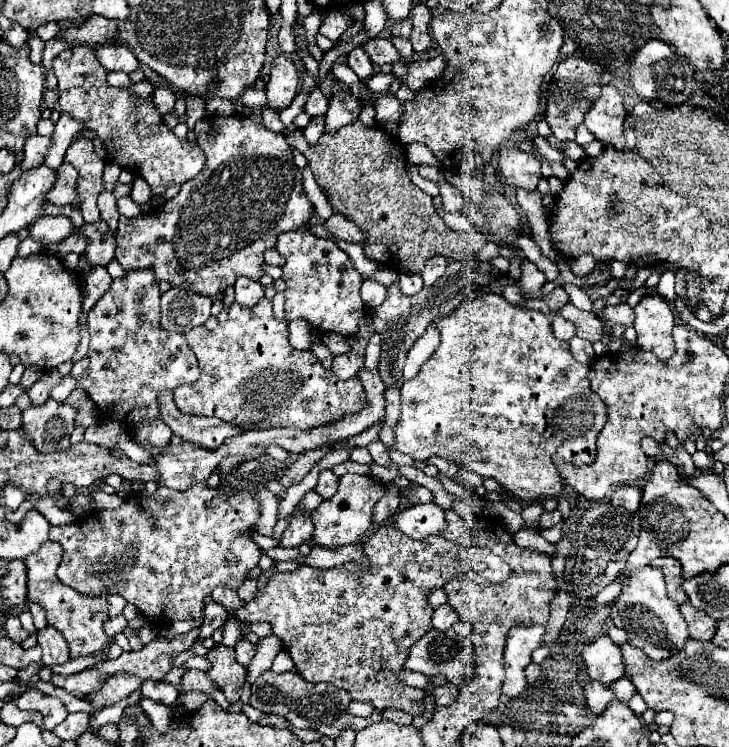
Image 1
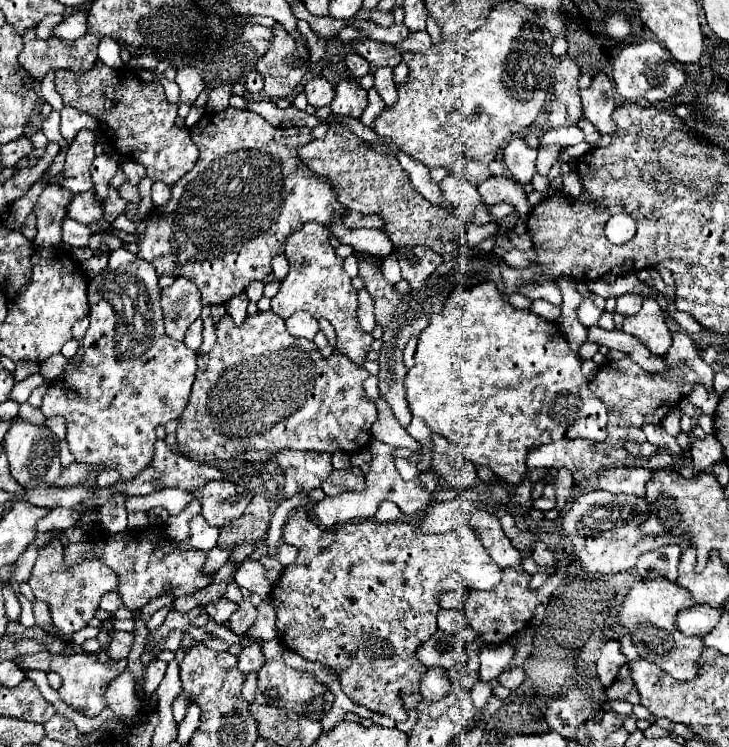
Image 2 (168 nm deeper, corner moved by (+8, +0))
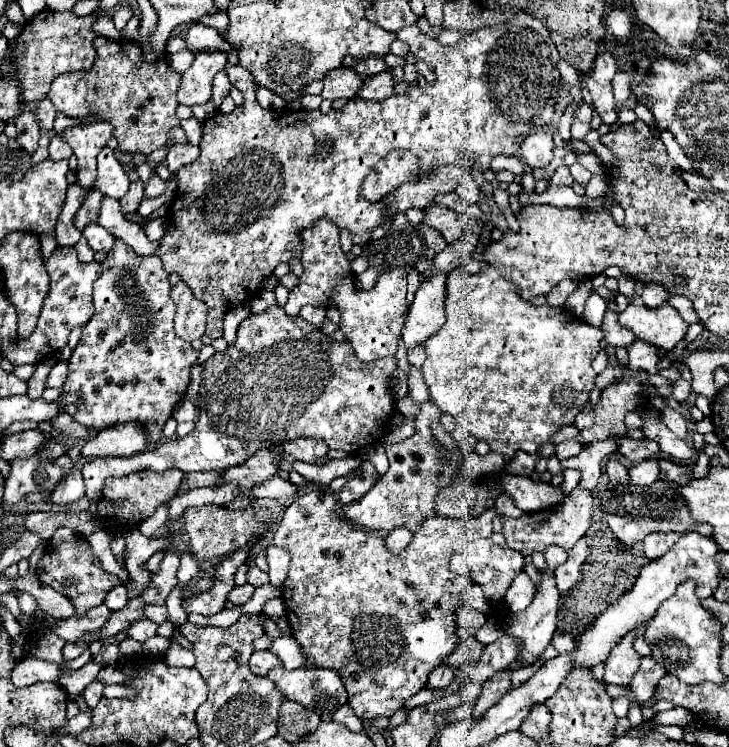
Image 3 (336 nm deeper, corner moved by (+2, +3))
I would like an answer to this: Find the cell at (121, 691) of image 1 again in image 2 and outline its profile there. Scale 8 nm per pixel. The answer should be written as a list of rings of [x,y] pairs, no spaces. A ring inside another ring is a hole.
[[[36,653],[36,655],[26,655],[26,657],[20,657],[22,665],[26,669],[42,669],[42,671],[56,671],[60,677],[62,677],[62,687],[60,687],[60,697],[64,703],[72,705],[74,709],[78,709],[80,713],[84,713],[86,717],[96,717],[104,707],[106,703],[102,701],[102,695],[108,687],[108,683],[112,679],[116,679],[120,675],[120,671],[126,667],[126,659],[122,661],[108,661],[108,663],[102,663],[98,661],[96,655],[92,653],[70,653],[70,655],[52,655],[52,653]]]

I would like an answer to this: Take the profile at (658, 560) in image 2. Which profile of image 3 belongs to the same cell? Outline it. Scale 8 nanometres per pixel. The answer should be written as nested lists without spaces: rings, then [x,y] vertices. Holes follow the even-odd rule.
[[[670,532],[670,534],[650,534],[646,536],[644,540],[644,554],[648,558],[648,562],[654,562],[658,560],[660,556],[664,556],[678,540],[680,540],[682,534],[676,534],[676,532]]]

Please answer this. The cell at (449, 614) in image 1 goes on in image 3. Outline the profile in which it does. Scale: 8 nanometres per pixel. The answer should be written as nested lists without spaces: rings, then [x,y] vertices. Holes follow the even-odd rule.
[[[460,606],[456,612],[454,612],[454,622],[456,626],[462,626],[462,628],[468,628],[472,634],[486,622],[486,616],[474,608],[468,608],[468,606]]]

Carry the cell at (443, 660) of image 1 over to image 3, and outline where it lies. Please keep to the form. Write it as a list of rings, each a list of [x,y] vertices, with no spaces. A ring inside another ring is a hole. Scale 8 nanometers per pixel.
[[[458,628],[456,630],[456,648],[452,654],[448,654],[444,658],[444,664],[446,666],[452,666],[452,668],[460,668],[462,664],[470,664],[470,662],[476,662],[482,654],[482,644],[476,640],[474,634],[470,634],[468,630],[462,630]]]

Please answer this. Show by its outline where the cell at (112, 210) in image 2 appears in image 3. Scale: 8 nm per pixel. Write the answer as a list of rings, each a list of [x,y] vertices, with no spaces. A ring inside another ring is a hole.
[[[138,180],[138,182],[132,182],[128,194],[124,198],[120,198],[120,212],[130,216],[138,210],[140,202],[142,202],[142,182]]]

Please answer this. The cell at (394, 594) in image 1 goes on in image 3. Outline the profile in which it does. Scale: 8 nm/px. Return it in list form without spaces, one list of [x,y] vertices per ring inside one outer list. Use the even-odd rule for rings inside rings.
[[[326,488],[306,492],[286,508],[274,534],[274,544],[292,554],[288,578],[282,588],[286,620],[292,628],[292,636],[298,640],[304,654],[312,658],[314,666],[318,660],[320,668],[332,668],[342,674],[348,703],[358,717],[392,716],[406,700],[426,686],[428,674],[444,662],[450,650],[454,650],[454,610],[462,606],[460,594],[472,580],[452,572],[450,558],[466,544],[466,538],[488,538],[496,516],[518,518],[524,514],[512,504],[510,496],[500,494],[494,508],[468,520],[454,520],[438,514],[426,518],[426,522],[418,526],[418,532],[412,534],[410,544],[398,554],[386,548],[386,538],[376,530],[362,528],[342,518],[336,510],[334,494]]]

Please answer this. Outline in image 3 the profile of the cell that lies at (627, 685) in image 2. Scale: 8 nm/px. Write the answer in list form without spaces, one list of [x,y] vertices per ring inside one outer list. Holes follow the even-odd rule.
[[[650,656],[642,658],[640,670],[634,674],[632,682],[628,684],[628,688],[634,692],[636,702],[646,704],[652,700],[654,696],[654,686],[658,684],[658,680],[662,678],[662,674],[666,674],[664,666],[658,666],[658,662],[654,662]]]

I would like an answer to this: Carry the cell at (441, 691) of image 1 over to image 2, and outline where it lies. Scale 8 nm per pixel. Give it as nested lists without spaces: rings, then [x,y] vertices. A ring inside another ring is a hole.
[[[432,667],[424,673],[420,681],[420,695],[428,701],[440,701],[450,691],[450,681],[444,669]]]

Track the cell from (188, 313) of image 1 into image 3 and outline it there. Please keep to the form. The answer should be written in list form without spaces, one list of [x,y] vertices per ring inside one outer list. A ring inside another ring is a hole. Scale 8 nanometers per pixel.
[[[178,282],[172,288],[172,300],[176,304],[174,330],[186,342],[200,340],[206,330],[206,306],[198,300],[186,282]]]

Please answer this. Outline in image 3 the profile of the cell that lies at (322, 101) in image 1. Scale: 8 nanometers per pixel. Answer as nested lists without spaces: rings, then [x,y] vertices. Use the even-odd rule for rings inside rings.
[[[334,68],[326,74],[324,78],[324,88],[322,88],[322,98],[326,100],[338,100],[338,98],[354,98],[358,92],[358,86],[362,86],[360,76],[350,70],[350,68]]]

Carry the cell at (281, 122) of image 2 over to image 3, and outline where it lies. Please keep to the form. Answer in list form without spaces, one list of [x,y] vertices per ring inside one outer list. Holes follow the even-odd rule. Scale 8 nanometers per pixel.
[[[200,22],[192,24],[192,28],[188,30],[185,43],[188,50],[196,53],[200,50],[219,48],[228,52],[228,61],[231,64],[239,63],[238,54],[232,50],[232,45],[228,44],[216,30],[212,30],[212,28],[208,28],[208,26],[200,24]]]

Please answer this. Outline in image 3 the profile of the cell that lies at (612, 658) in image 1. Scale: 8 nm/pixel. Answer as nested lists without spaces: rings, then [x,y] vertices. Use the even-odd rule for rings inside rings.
[[[628,632],[610,652],[610,656],[606,658],[606,672],[604,672],[604,680],[608,684],[618,684],[618,686],[628,686],[630,678],[636,674],[638,666],[640,666],[640,656],[636,654],[636,650],[632,648],[636,634]]]

